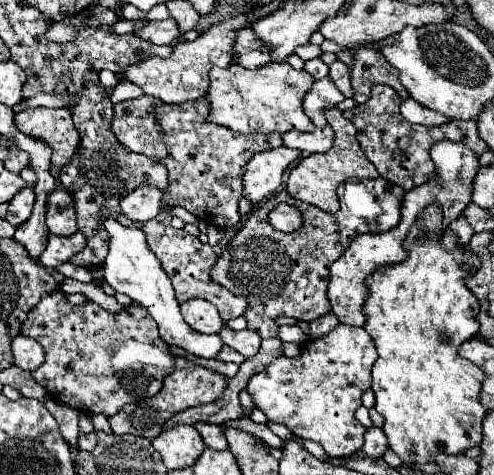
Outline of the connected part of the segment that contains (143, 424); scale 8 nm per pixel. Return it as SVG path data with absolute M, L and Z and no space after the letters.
M177 356L175 364L177 364L175 372L165 376L163 390L157 396L153 396L145 402L127 404L127 408L119 410L119 414L109 418L109 424L117 436L133 434L133 436L143 436L143 438L155 438L155 436L159 436L163 422L167 422L177 412L183 412L183 410L195 408L195 406L203 406L203 404L211 404L223 396L223 390L227 388L227 382L229 382L227 376L223 376L211 368L199 366L183 356Z

